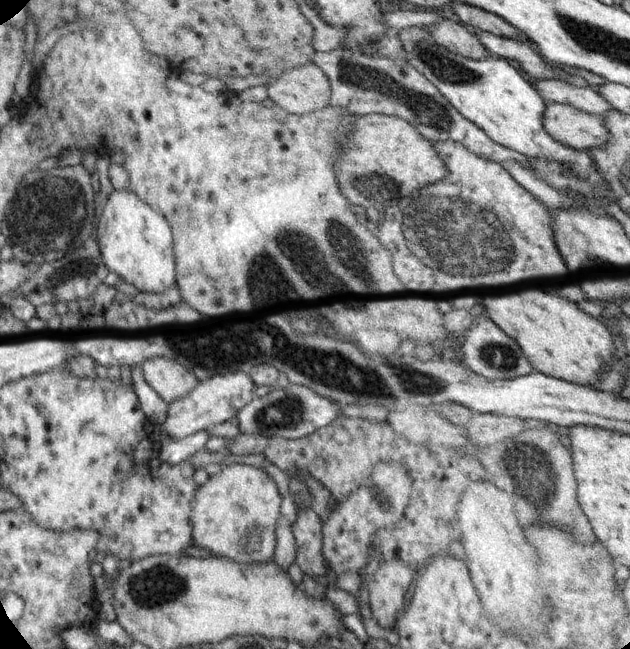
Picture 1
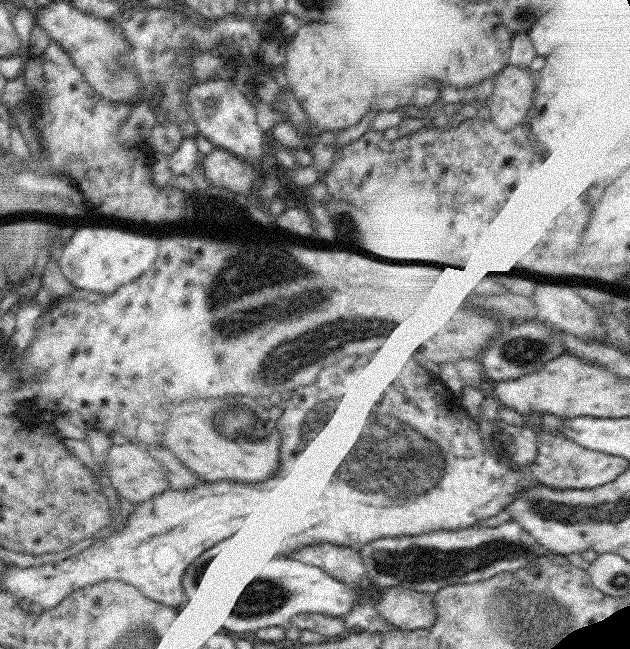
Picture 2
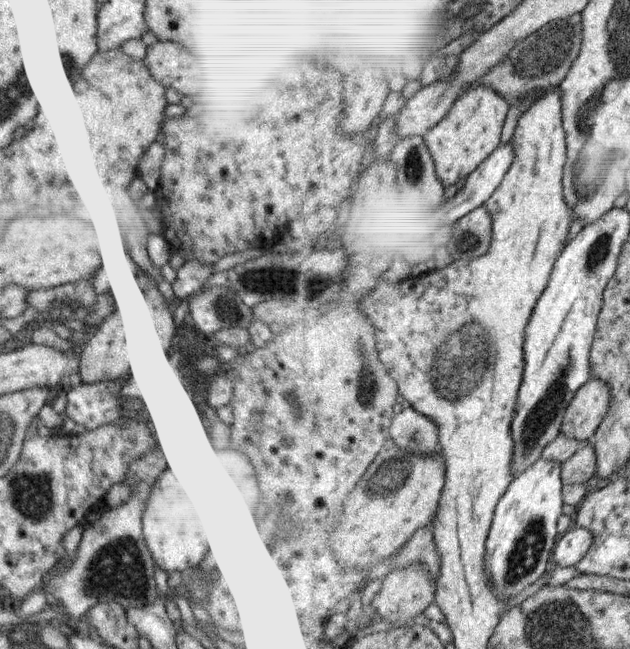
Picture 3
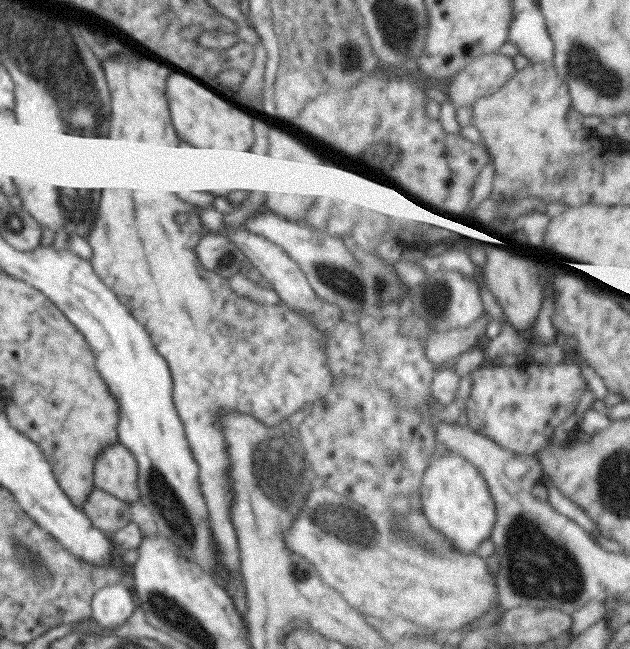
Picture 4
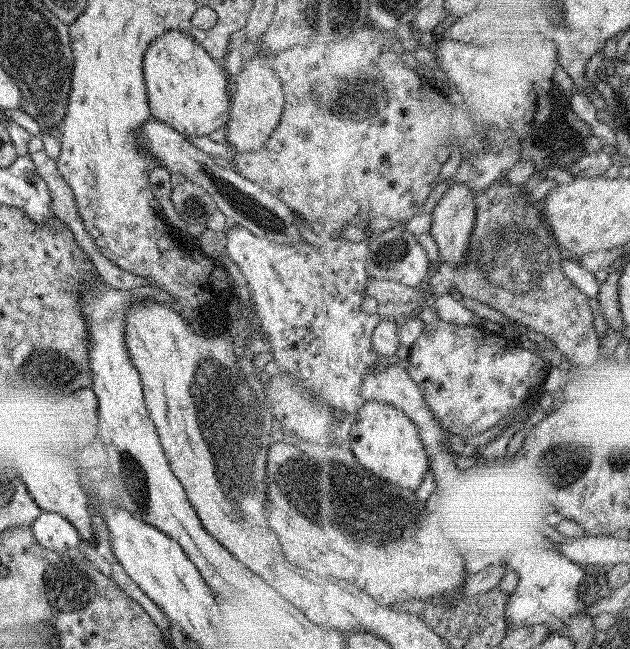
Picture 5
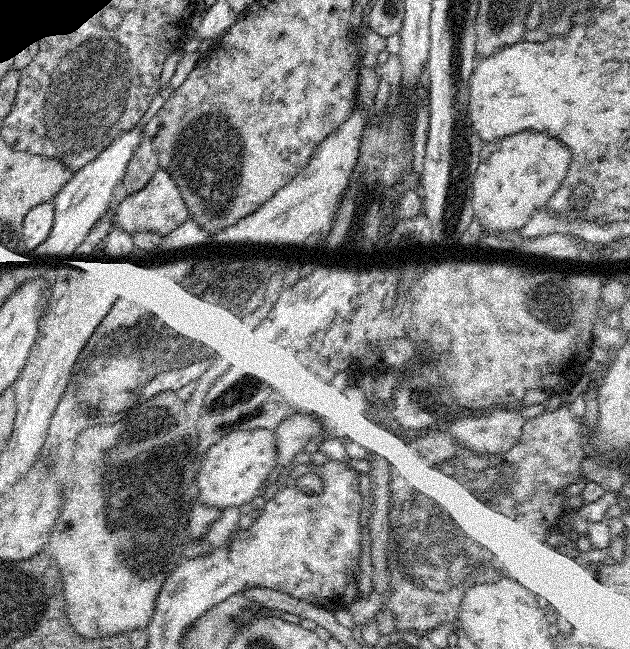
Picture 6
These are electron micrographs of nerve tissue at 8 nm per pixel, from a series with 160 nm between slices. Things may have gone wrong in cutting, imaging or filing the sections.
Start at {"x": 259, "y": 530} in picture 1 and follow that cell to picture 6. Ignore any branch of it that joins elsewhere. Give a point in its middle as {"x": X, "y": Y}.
{"x": 506, "y": 624}

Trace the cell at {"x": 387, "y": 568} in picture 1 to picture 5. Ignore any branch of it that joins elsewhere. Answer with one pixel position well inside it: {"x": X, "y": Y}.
{"x": 485, "y": 28}

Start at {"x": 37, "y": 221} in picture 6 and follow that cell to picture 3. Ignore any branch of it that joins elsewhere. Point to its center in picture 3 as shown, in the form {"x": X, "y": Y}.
{"x": 575, "y": 544}

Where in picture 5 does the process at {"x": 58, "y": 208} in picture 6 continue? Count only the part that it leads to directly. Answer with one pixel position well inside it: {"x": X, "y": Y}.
{"x": 54, "y": 482}

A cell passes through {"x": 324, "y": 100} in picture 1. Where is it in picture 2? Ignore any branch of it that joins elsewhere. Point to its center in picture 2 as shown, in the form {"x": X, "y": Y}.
{"x": 136, "y": 477}

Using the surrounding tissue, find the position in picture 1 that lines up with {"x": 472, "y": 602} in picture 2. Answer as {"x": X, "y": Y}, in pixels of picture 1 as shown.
{"x": 607, "y": 160}

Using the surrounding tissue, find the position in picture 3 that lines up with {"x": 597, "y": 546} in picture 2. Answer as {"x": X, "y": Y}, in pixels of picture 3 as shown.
{"x": 625, "y": 181}

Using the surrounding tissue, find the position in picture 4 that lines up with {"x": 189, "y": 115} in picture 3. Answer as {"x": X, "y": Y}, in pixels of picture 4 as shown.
{"x": 459, "y": 134}

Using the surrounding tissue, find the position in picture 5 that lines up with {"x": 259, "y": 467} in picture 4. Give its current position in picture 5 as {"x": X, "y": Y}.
{"x": 206, "y": 408}

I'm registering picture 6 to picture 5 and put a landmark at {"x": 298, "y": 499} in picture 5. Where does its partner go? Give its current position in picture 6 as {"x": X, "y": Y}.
{"x": 141, "y": 416}

